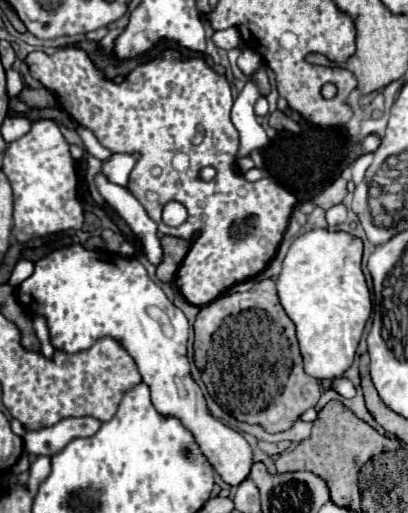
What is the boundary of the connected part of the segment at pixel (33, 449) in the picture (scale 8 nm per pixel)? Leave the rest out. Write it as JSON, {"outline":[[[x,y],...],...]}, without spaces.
{"outline":[[[66,417],[52,427],[40,431],[26,431],[26,435],[22,437],[24,451],[34,457],[40,455],[50,457],[60,449],[64,449],[64,445],[74,437],[92,437],[98,429],[100,429],[100,421],[94,417],[80,417],[80,419]]]}

